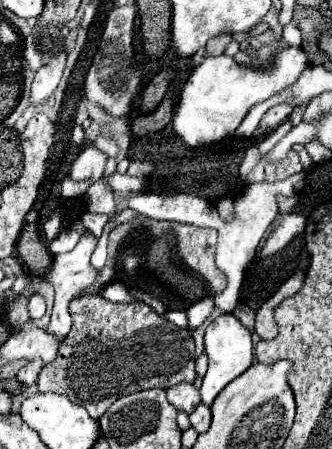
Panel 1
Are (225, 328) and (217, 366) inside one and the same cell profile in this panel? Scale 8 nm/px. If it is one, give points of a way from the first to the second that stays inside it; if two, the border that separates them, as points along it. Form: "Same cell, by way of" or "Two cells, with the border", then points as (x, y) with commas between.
Same cell, by way of (220, 367)

